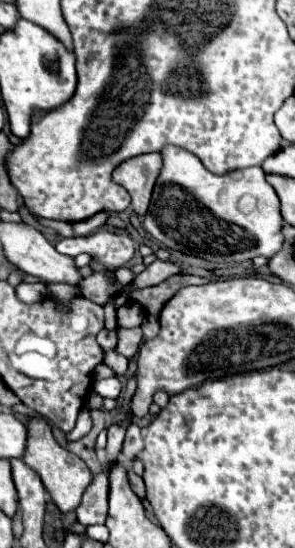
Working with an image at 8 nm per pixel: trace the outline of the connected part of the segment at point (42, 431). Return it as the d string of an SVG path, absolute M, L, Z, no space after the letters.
M31 417L29 423L27 423L27 451L23 453L23 461L25 461L27 467L31 467L35 473L39 473L45 491L49 491L53 503L63 513L77 509L77 505L81 503L83 491L93 481L93 475L91 475L89 467L77 455L63 449L55 441L55 437L51 433L51 425L43 417Z

